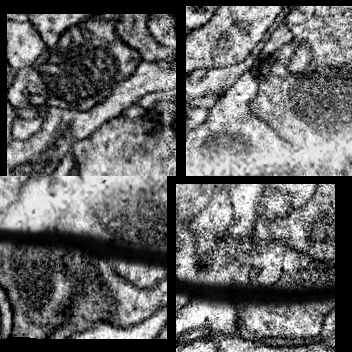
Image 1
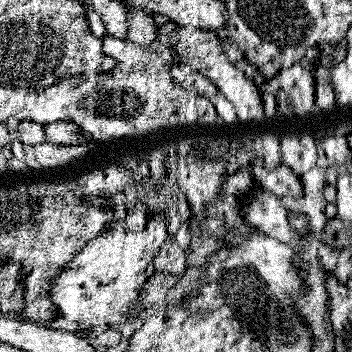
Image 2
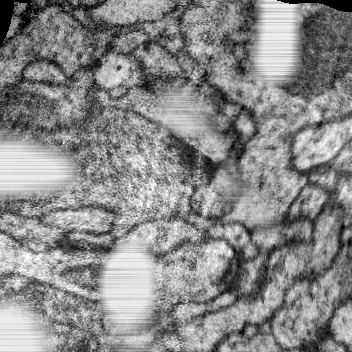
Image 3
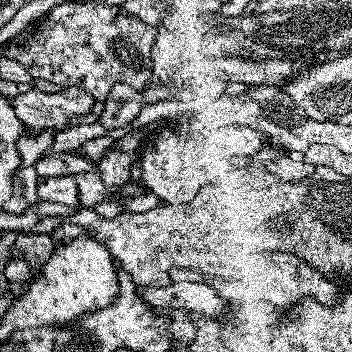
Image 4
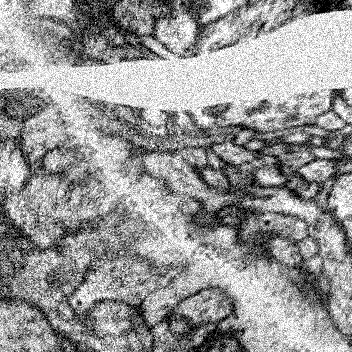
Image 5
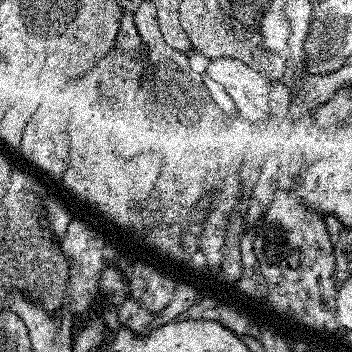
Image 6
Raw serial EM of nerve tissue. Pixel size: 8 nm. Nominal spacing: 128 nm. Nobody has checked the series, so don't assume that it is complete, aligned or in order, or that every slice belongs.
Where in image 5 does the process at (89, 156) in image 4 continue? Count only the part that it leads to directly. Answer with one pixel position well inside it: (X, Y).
(294, 159)

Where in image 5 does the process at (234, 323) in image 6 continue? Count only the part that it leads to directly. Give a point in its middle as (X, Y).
(318, 171)

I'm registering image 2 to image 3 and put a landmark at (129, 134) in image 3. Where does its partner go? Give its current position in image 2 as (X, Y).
(112, 181)

